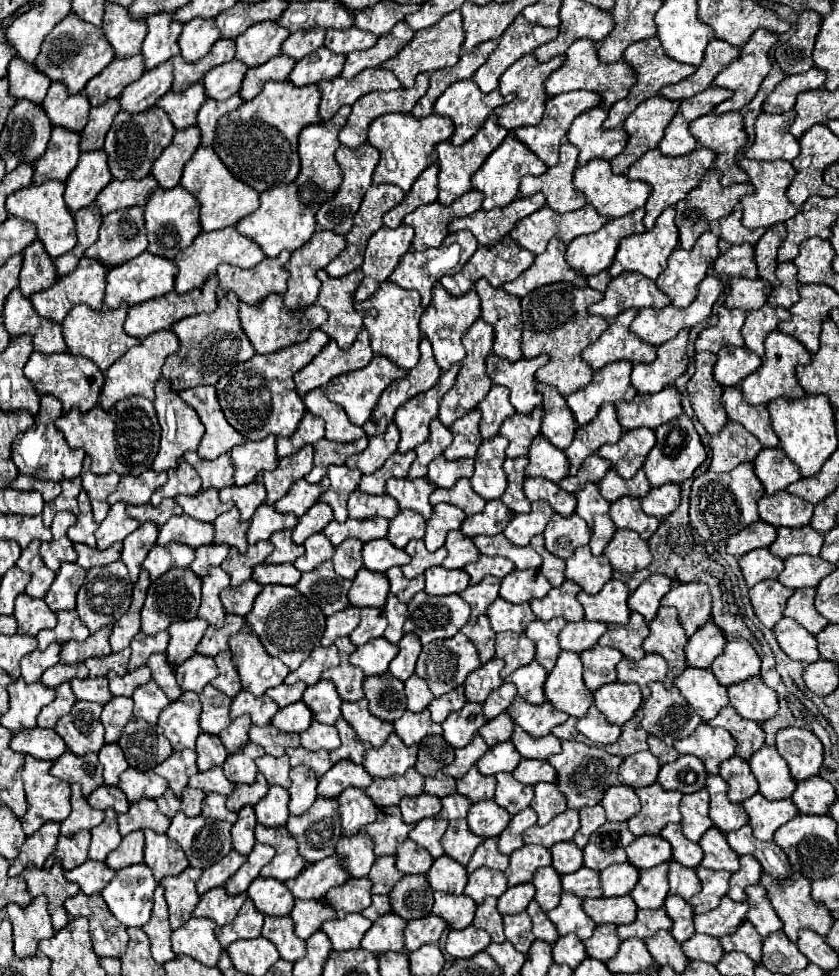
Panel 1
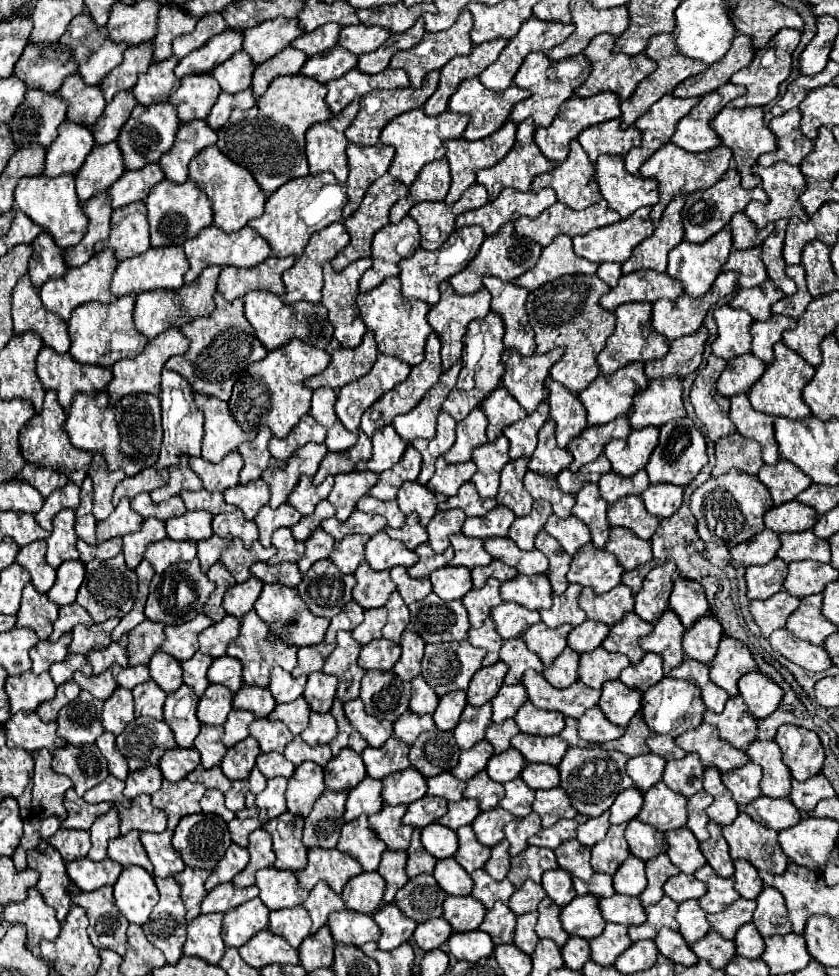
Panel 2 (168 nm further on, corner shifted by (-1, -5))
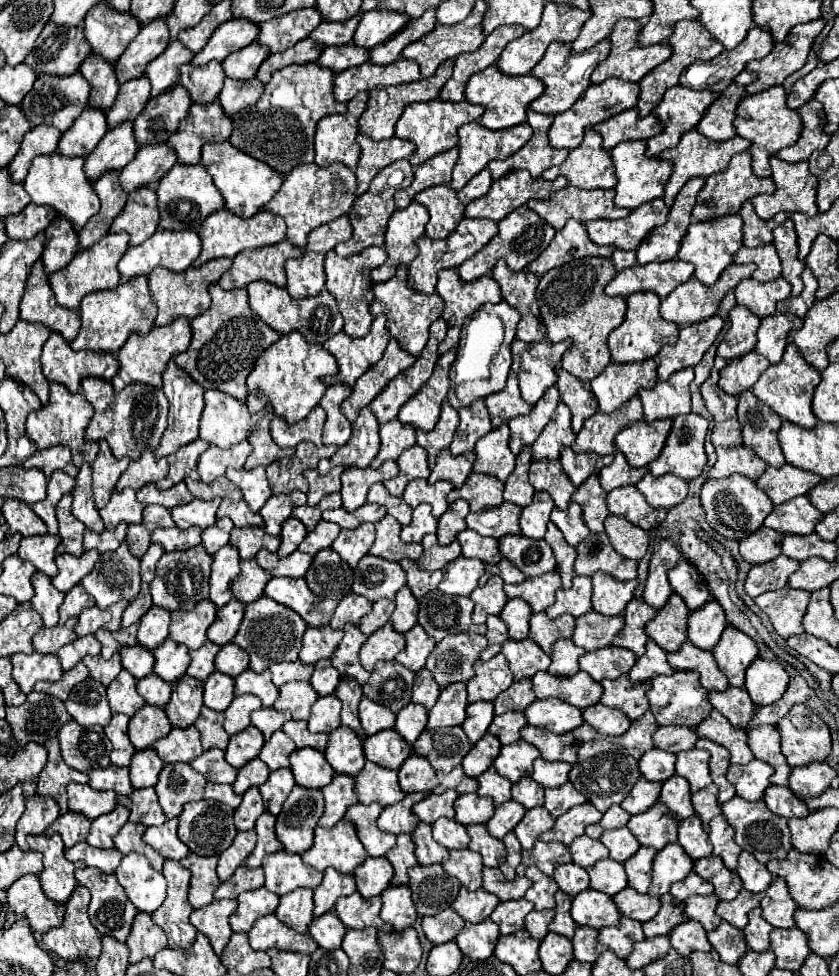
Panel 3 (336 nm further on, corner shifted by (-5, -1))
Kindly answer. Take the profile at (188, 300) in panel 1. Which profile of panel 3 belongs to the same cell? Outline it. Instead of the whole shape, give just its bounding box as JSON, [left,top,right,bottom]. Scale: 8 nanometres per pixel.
[150,258,232,326]

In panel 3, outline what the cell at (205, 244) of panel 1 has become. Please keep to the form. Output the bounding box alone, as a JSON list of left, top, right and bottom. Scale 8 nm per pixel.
[192,208,286,266]

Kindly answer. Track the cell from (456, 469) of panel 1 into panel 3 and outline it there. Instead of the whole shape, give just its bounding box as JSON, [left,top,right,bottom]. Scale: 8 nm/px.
[428,450,474,488]

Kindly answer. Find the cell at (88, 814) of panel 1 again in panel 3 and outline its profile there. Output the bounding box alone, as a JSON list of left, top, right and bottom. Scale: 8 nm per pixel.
[68,782,116,820]

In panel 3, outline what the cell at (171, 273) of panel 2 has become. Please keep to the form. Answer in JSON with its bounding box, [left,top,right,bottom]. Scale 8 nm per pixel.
[118,230,202,280]

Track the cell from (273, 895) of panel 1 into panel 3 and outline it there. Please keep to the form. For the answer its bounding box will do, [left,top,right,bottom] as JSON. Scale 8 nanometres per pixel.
[262,850,324,896]

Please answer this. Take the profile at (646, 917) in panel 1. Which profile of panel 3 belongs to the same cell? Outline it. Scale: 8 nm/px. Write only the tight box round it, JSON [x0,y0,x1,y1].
[642,894,686,938]

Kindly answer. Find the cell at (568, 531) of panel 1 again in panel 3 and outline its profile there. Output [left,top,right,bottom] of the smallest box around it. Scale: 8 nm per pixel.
[550,502,590,546]

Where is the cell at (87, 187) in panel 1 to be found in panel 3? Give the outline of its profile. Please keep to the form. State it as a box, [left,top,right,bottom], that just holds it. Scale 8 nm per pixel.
[84,122,138,180]

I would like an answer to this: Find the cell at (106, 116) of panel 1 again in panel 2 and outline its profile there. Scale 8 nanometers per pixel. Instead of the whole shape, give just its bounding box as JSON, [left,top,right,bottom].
[92,92,136,146]

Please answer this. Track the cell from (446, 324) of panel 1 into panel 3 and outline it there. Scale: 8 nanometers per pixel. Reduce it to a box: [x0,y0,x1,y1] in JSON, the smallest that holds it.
[436,268,502,354]

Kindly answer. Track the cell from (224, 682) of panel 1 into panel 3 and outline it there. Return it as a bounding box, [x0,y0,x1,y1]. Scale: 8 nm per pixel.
[216,644,250,678]

